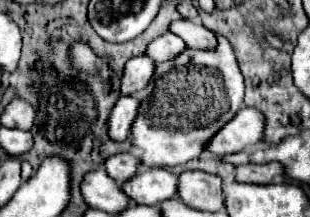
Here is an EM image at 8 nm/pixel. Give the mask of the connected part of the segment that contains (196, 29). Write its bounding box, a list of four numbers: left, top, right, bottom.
[169,20,215,48]

